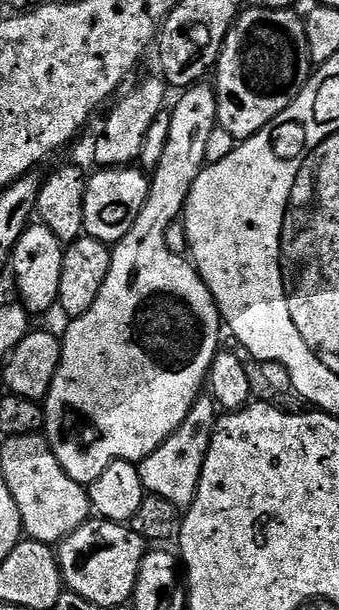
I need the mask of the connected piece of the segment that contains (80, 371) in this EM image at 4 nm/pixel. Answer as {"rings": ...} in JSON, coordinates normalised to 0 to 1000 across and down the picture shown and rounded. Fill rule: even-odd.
{"rings":[[[572,139],[555,144],[537,164],[528,166],[528,172],[504,177],[504,189],[510,190],[499,195],[499,216],[487,221],[487,243],[475,248],[475,262],[466,264],[463,275],[445,280],[434,330],[410,349],[410,356],[398,356],[398,369],[330,407],[327,441],[316,448],[316,461],[304,461],[304,474],[292,474],[292,487],[280,493],[280,500],[268,500],[268,507],[254,516],[218,523],[201,531],[206,534],[204,544],[186,549],[180,566],[180,597],[162,611],[145,646],[127,656],[133,675],[127,711],[145,723],[145,734],[162,743],[174,762],[186,762],[198,782],[254,795],[280,790],[292,775],[304,775],[304,769],[316,769],[316,762],[327,762],[345,752],[413,761],[416,754],[445,743],[457,743],[457,736],[469,736],[469,730],[481,730],[481,723],[493,723],[493,716],[504,716],[504,710],[516,710],[516,703],[528,703],[528,697],[540,697],[540,684],[552,684],[552,677],[563,677],[563,664],[575,664],[584,648],[596,646],[599,636],[608,633],[617,607],[646,574],[640,561],[652,556],[652,543],[658,544],[658,525],[649,510],[640,508],[640,497],[628,492],[628,482],[617,479],[617,469],[593,459],[593,449],[549,420],[519,418],[504,415],[504,408],[493,408],[493,382],[487,380],[504,367],[537,357],[558,311],[566,310],[569,298],[578,297],[587,284],[608,272],[611,230],[619,228],[631,211],[643,208],[640,151],[625,141],[605,141]]]}

